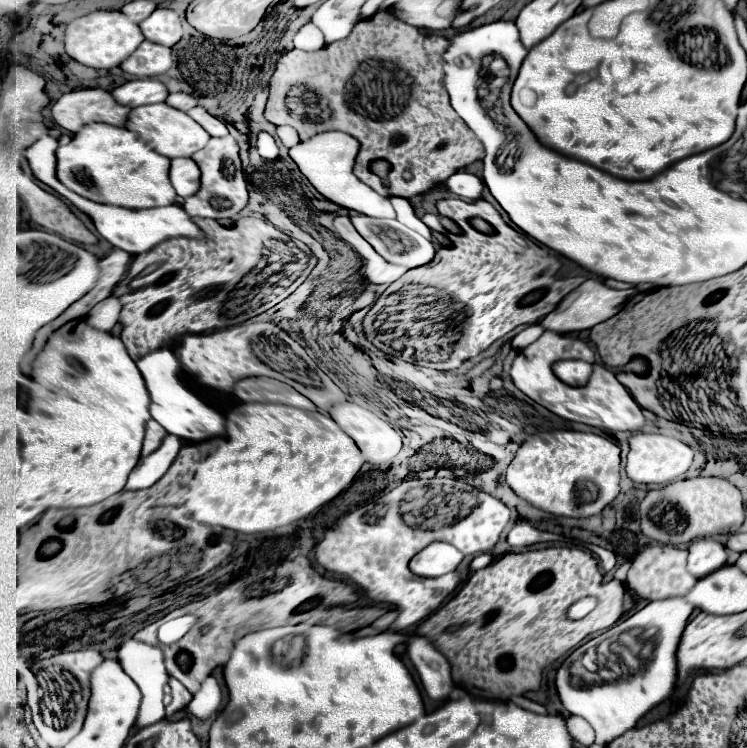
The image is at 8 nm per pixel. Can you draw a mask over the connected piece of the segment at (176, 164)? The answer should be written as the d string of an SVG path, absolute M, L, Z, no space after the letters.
M176 158L170 162L170 182L178 196L188 198L196 194L200 186L200 170L190 158Z

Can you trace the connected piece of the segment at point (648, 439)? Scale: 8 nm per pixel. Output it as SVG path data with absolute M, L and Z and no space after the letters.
M638 432L638 434L630 436L628 442L630 442L630 452L628 452L626 472L628 472L628 478L634 482L666 486L666 484L672 484L674 480L678 480L692 464L692 456L694 456L692 448L676 438L668 438L662 434Z

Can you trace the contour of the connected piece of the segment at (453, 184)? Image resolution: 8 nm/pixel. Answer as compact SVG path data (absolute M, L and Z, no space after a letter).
M456 172L444 184L448 186L450 192L470 200L480 200L484 194L484 180L470 172Z

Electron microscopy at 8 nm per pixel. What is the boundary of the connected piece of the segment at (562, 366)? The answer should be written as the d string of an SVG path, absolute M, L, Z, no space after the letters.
M560 360L552 366L552 370L568 386L586 386L592 374L592 364L584 360Z

